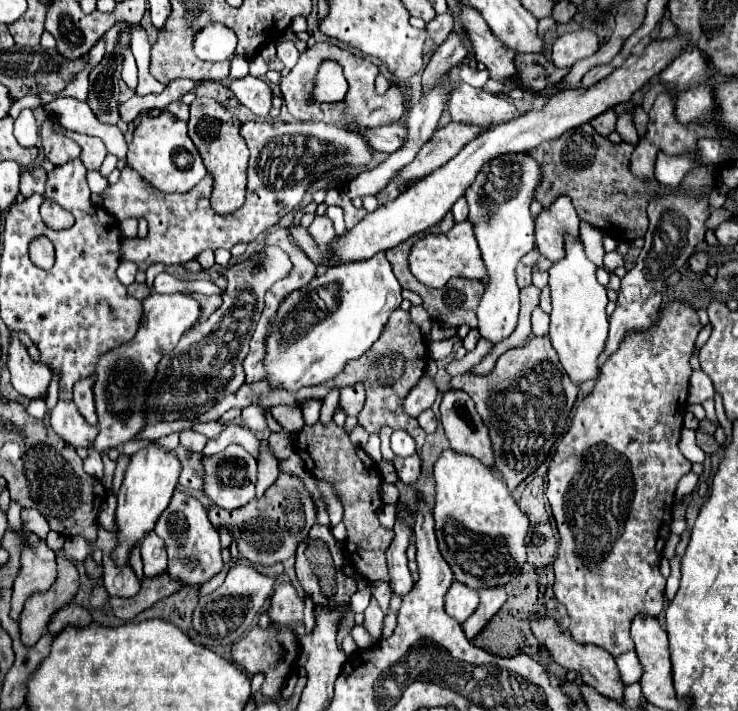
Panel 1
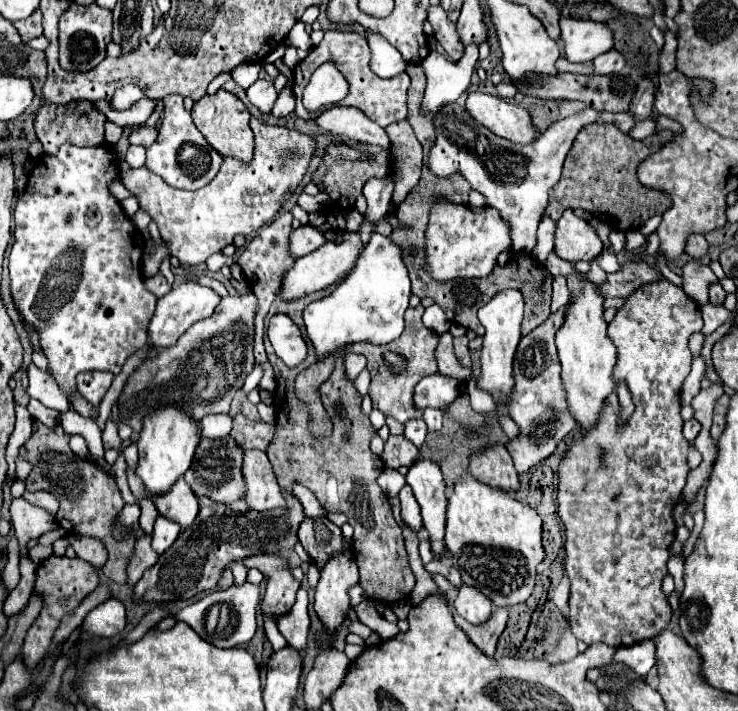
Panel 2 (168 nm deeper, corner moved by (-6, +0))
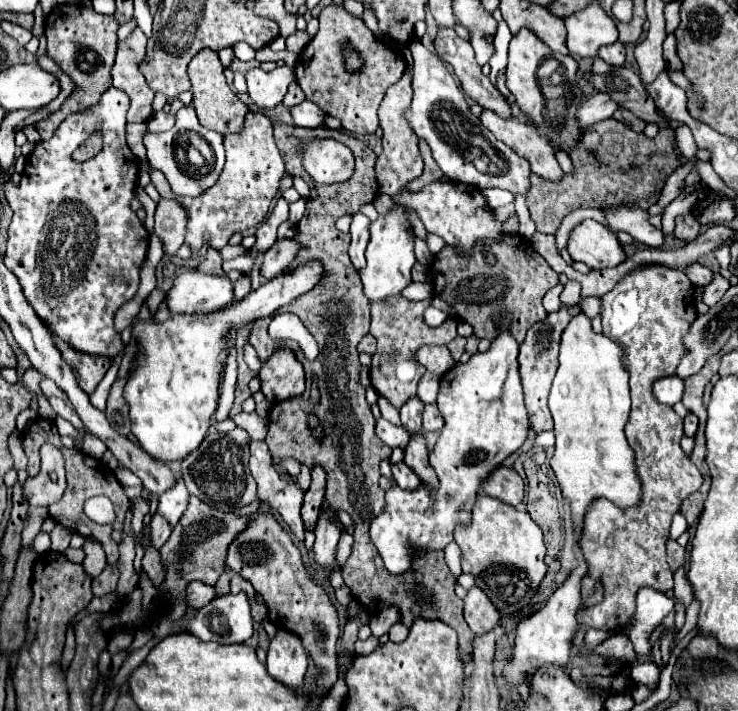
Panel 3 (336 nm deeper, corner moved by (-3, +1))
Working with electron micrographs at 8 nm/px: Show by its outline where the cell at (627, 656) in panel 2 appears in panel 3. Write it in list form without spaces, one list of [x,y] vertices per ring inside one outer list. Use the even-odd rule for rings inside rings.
[[[653,657],[645,661],[633,661],[631,663],[631,679],[645,683],[645,685],[657,685],[659,681],[659,667]]]

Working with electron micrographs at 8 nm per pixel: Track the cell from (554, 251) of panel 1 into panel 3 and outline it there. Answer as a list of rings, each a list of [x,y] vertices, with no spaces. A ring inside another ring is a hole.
[[[585,219],[573,227],[567,241],[567,251],[573,261],[581,261],[591,269],[617,267],[625,261],[625,253],[615,233],[607,231],[607,227],[593,219]]]

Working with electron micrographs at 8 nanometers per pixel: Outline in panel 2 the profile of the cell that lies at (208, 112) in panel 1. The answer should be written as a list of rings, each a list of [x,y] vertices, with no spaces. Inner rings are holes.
[[[220,88],[216,94],[212,94],[212,96],[206,94],[194,102],[192,118],[194,118],[196,128],[208,140],[208,144],[214,146],[222,156],[234,156],[234,158],[244,160],[244,162],[252,160],[252,156],[254,156],[254,134],[248,126],[250,112],[246,110],[246,106],[242,104],[240,98],[236,98],[234,94]]]

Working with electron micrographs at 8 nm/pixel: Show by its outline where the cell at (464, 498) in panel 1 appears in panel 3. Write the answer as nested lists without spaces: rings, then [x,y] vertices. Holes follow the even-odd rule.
[[[479,493],[471,511],[471,523],[457,525],[455,529],[455,543],[463,553],[463,573],[475,577],[475,585],[485,591],[499,611],[511,615],[529,605],[547,571],[547,565],[543,563],[543,533],[527,511],[519,511],[499,499]]]

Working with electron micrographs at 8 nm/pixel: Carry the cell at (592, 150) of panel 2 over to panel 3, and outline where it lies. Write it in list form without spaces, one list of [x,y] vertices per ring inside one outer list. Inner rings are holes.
[[[605,119],[589,127],[569,151],[573,173],[563,175],[561,181],[547,181],[533,175],[533,191],[529,191],[527,207],[537,231],[555,233],[561,219],[581,207],[609,209],[617,205],[639,205],[639,209],[649,209],[657,203],[667,177],[681,167],[673,149],[673,137],[671,129],[661,129],[655,139],[649,139],[643,133],[629,131],[629,127],[615,119]]]

